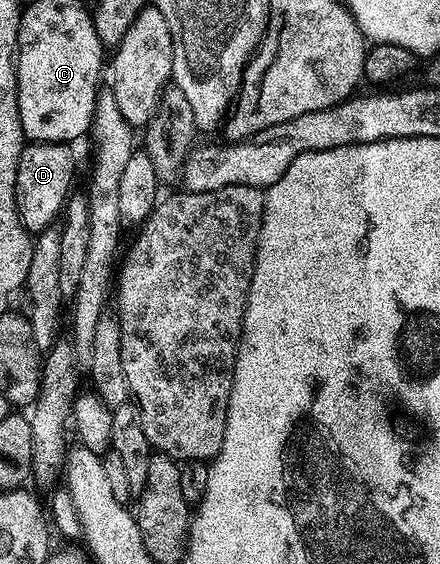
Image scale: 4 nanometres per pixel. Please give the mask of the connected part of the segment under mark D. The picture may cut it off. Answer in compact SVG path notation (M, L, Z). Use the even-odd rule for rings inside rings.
M45 140L25 143L18 158L16 175L16 209L25 230L39 234L53 223L52 220L65 209L66 201L73 191L72 179L76 176L76 156L67 143L55 144Z

